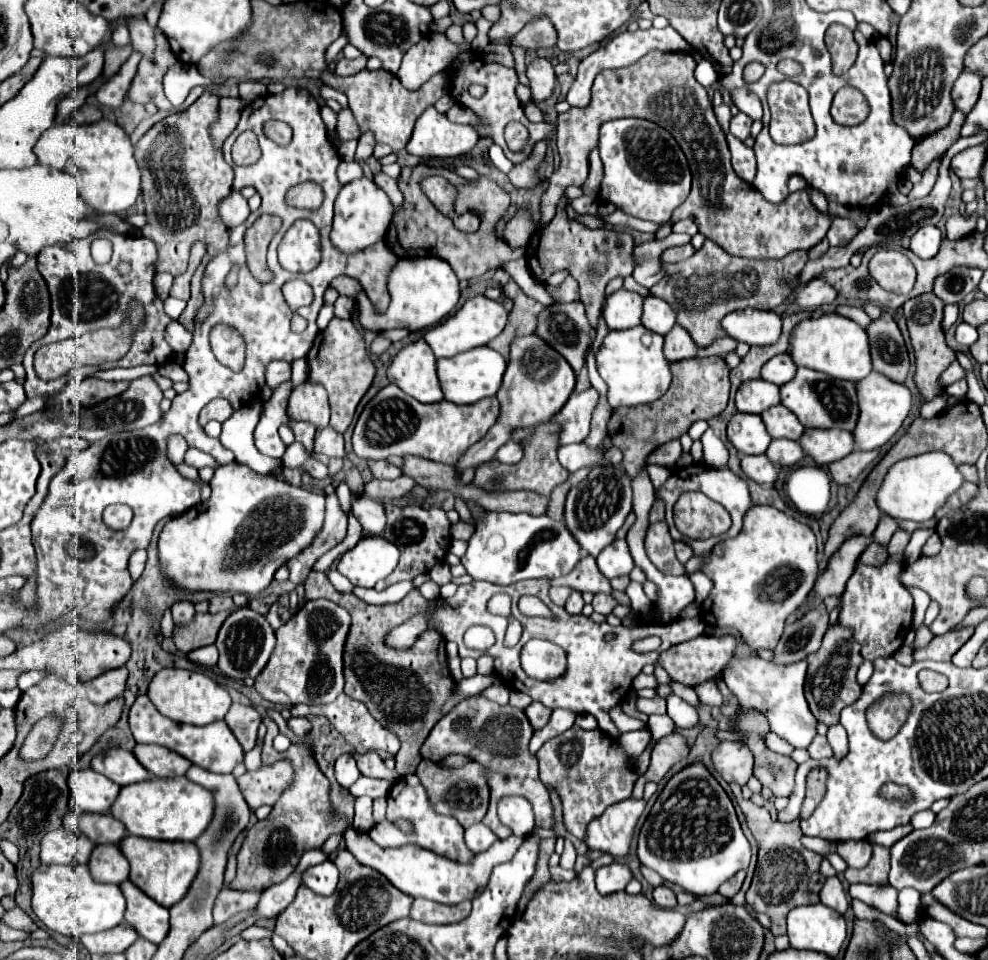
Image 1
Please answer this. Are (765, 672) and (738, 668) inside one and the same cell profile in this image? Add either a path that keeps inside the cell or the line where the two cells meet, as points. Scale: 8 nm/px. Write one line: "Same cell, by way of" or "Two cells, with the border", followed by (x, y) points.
Same cell, by way of (754, 678)

